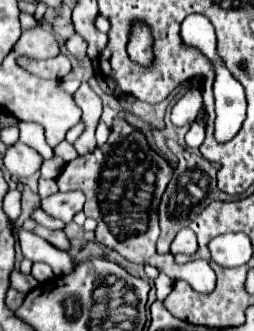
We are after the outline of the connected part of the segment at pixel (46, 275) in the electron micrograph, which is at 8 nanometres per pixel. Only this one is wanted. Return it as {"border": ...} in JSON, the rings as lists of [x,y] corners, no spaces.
{"border":[[[33,263],[33,269],[31,269],[31,275],[39,281],[39,283],[45,283],[49,279],[53,279],[53,269],[47,265],[47,263]]]}

